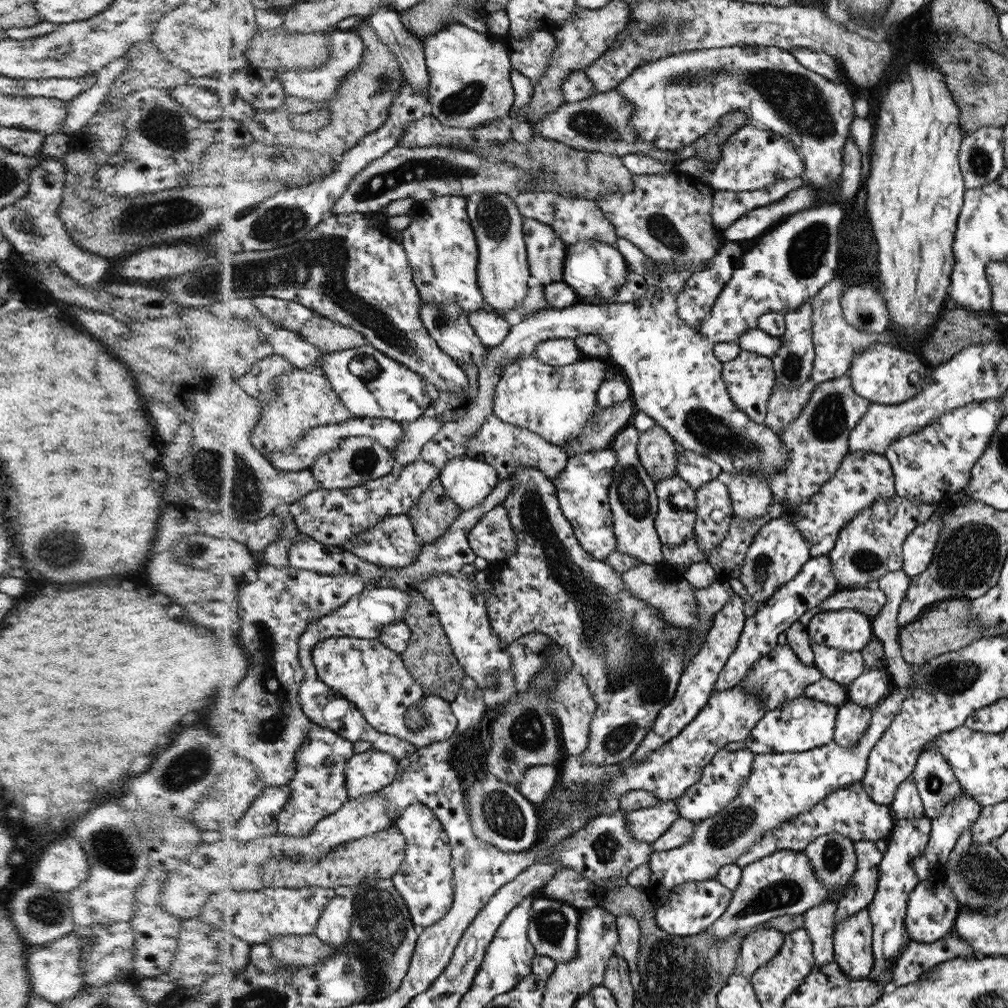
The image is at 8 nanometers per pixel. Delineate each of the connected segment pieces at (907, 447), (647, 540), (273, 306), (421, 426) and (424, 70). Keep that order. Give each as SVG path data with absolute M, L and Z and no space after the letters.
M998 399L983 400L954 408L920 432L898 440L883 453L896 477L896 494L922 503L938 503L947 502L949 494L964 490L974 463L986 451L1002 418Z
M631 424L616 437L610 448L617 453L616 478L609 490L609 500L613 509L613 520L617 536L618 552L634 556L642 563L654 565L664 561L662 543L655 529L655 516L658 512L658 497L655 482L638 459L637 443L639 432Z
M262 296L254 299L253 302L261 309L261 312L264 312L264 315L288 331L304 331L309 320L320 316L312 308L307 308L298 301L280 299L276 296Z
M422 416L414 422L404 421L405 439L398 446L395 456L396 467L408 466L414 462L422 461L422 452L428 442L442 431L444 422L440 418Z
M384 5L376 9L368 20L382 37L382 41L396 53L402 61L402 67L408 82L414 86L418 94L428 96L430 100L430 69L428 69L427 49L422 40L416 38L403 20L403 12L398 11L393 5Z

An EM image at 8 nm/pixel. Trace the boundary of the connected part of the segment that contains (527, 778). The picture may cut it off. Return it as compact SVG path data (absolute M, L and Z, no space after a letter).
M538 765L529 768L517 790L532 804L541 804L557 786L560 769L555 765Z

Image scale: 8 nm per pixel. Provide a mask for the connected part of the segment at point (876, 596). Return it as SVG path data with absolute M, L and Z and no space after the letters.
M860 588L838 590L832 596L824 599L820 604L821 611L834 611L851 608L869 617L880 614L885 606L887 596L879 588Z

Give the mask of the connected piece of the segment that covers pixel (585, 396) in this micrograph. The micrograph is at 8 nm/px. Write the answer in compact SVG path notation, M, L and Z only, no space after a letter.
M534 355L514 360L501 368L493 414L562 446L581 435L590 415L597 410L597 392L611 374L616 374L614 368L606 369L602 362L592 358L562 368L546 365Z

